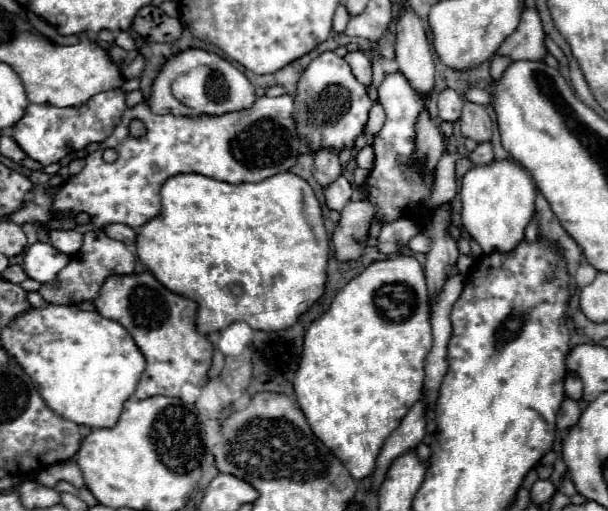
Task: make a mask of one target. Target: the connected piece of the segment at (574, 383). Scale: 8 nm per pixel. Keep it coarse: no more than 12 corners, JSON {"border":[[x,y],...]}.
{"border":[[573,373],[565,377],[565,397],[579,401],[583,383]]}

